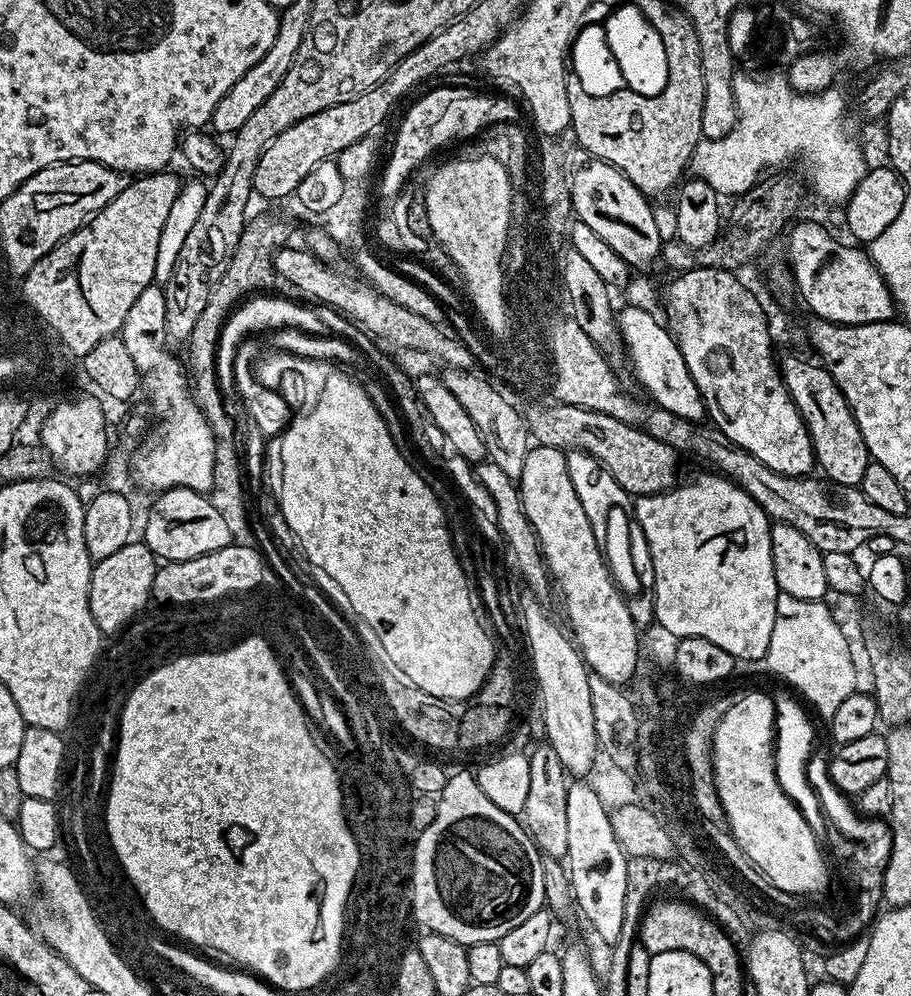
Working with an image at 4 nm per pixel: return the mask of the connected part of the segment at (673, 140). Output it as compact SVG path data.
M573 71L565 75L568 109L572 115L571 127L577 135L581 149L585 148L589 157L604 160L613 164L638 190L649 198L660 196L681 183L686 169L689 167L697 142L702 138L702 114L704 113L704 97L694 88L682 91L664 90L656 97L643 97L628 87L610 94L608 97L591 97L582 90L578 76Z

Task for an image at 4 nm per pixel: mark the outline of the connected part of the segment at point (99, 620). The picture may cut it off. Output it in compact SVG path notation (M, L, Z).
M129 542L122 550L110 554L110 558L93 563L88 601L90 614L101 633L119 633L149 607L157 567L157 556L143 542Z

